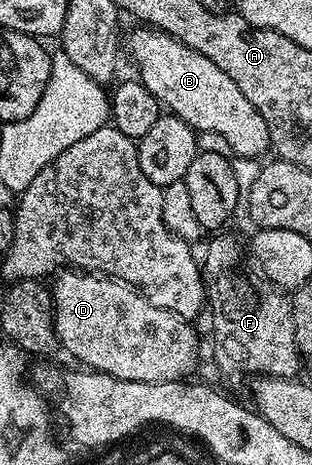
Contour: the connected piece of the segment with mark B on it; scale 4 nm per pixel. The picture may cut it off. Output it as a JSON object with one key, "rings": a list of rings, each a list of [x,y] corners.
{"rings":[[[140,29],[144,30],[134,31],[129,38],[127,35],[126,50],[127,53],[128,50],[132,53],[132,62],[136,65],[137,72],[140,73],[137,74],[138,81],[158,99],[165,111],[177,114],[197,132],[222,136],[222,140],[226,140],[226,144],[230,144],[232,154],[236,158],[256,160],[259,159],[259,154],[269,153],[272,141],[270,140],[270,128],[266,128],[266,120],[262,120],[258,108],[254,108],[254,104],[250,104],[250,100],[246,100],[246,96],[242,96],[238,84],[234,84],[234,80],[230,80],[230,76],[226,76],[226,72],[222,72],[222,68],[218,68],[218,64],[206,60],[206,56],[202,56],[202,52],[184,46],[178,39],[165,34],[163,30]]]}

